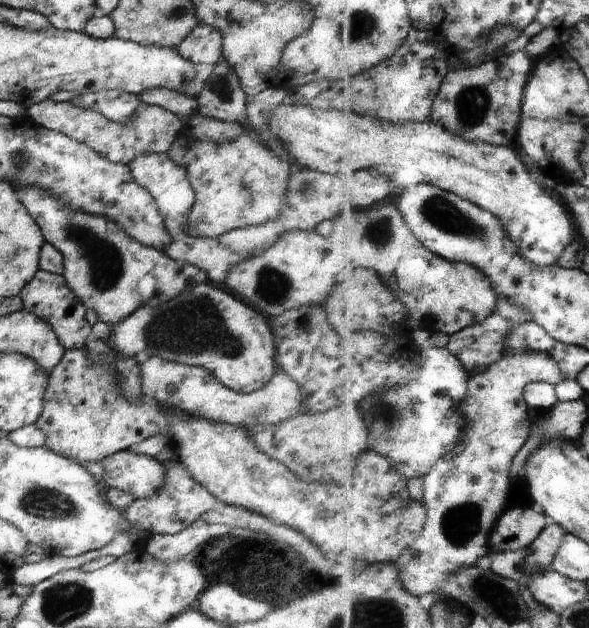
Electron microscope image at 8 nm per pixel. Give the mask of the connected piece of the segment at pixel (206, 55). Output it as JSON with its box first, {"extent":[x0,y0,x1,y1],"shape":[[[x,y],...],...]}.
{"extent":[176,23,222,65],"shape":[[[199,23],[176,49],[192,63],[214,65],[222,57],[222,35],[210,25]]]}

